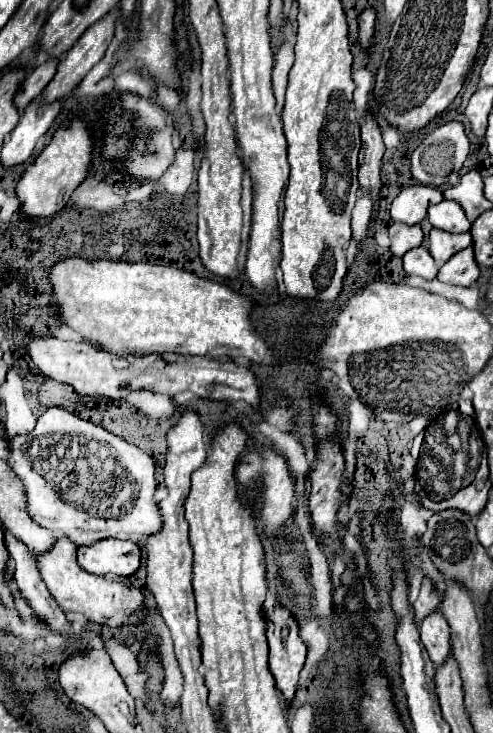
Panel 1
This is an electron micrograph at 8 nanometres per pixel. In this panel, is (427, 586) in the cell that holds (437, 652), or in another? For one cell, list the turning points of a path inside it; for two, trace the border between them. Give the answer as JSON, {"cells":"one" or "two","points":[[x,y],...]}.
{"cells":"two","points":[[418,622],[421,622],[422,620],[424,620],[425,617],[428,617],[429,613],[432,613],[433,611],[436,611],[438,608],[440,608]]}

